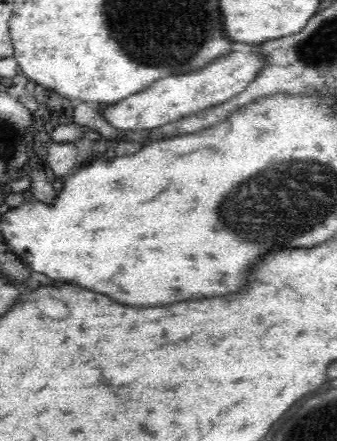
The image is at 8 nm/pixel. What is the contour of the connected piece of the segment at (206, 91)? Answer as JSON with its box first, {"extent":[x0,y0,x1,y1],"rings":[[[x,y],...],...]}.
{"extent":[103,44,264,131],"rings":[[[242,44],[235,47],[230,54],[210,62],[204,68],[156,80],[156,83],[151,84],[142,92],[113,103],[103,112],[103,117],[110,126],[114,126],[118,130],[138,131],[158,128],[205,108],[213,107],[225,100],[230,100],[242,92],[251,80],[254,80],[264,65],[261,54],[257,54],[249,44]]]}

